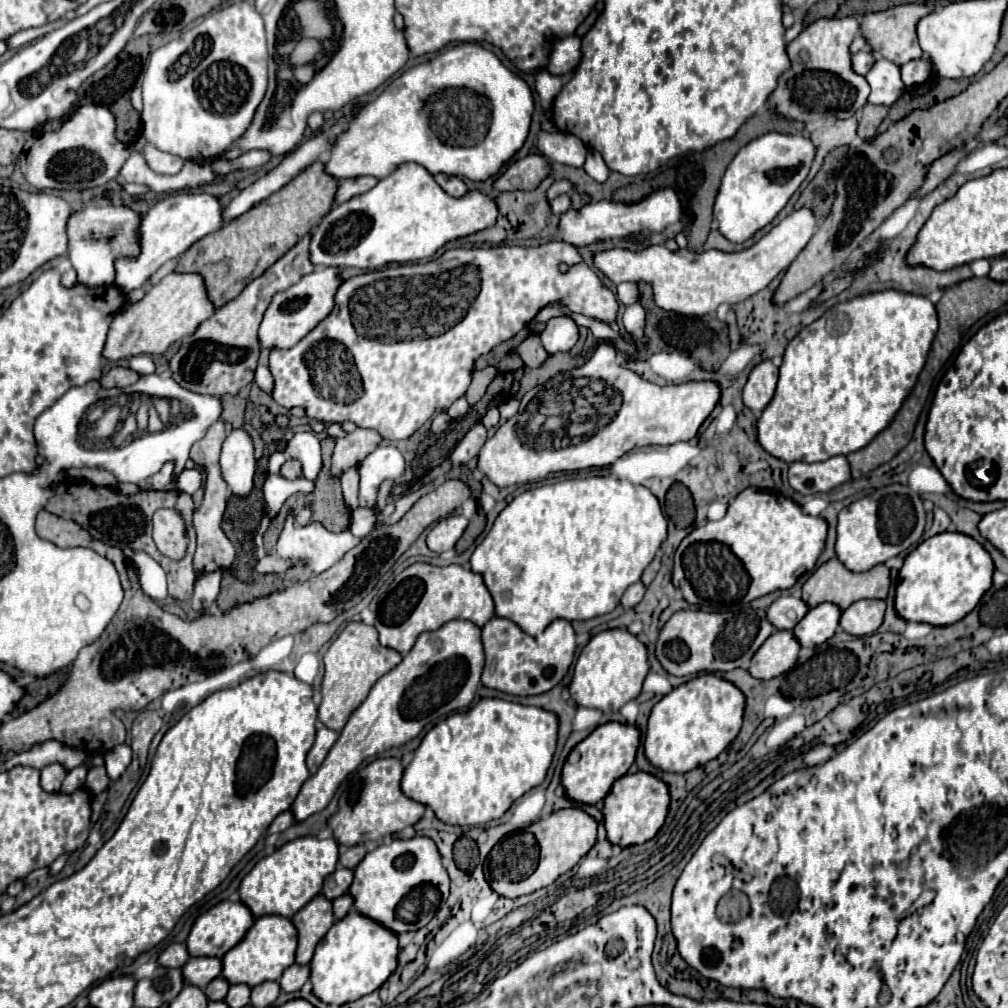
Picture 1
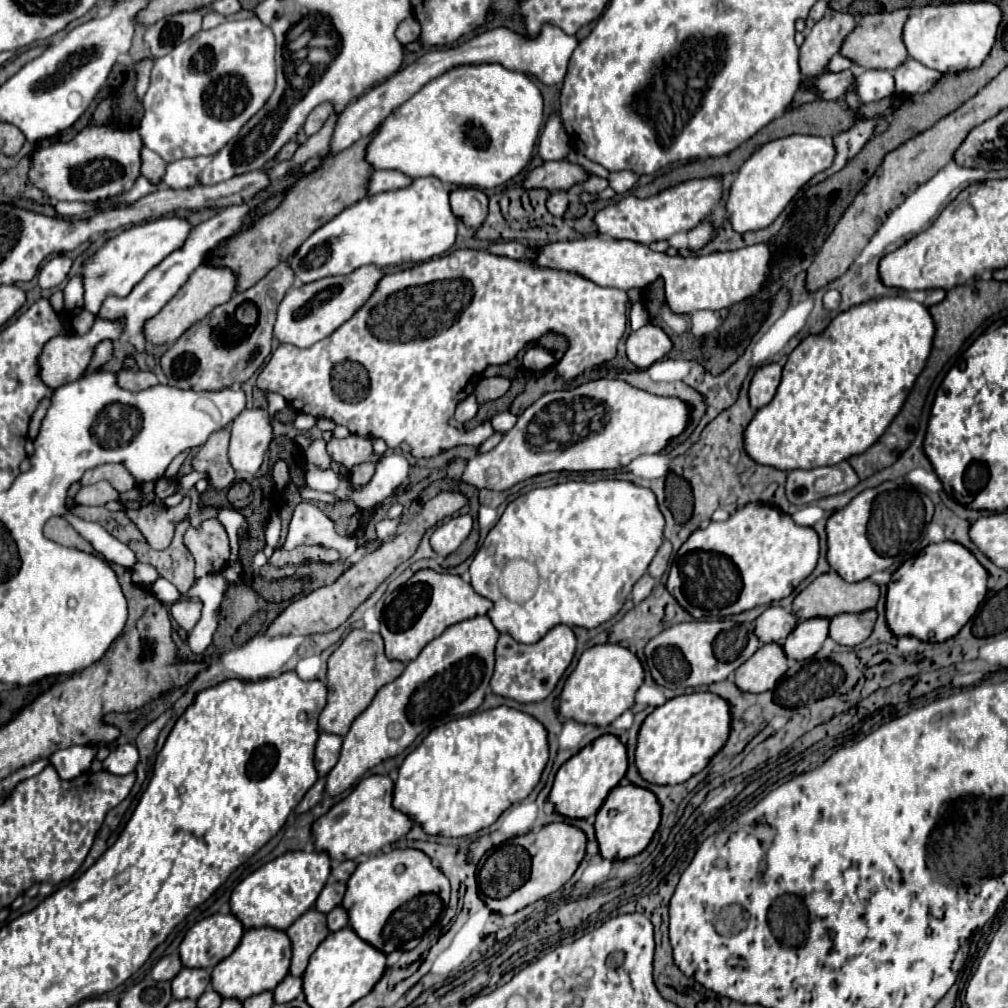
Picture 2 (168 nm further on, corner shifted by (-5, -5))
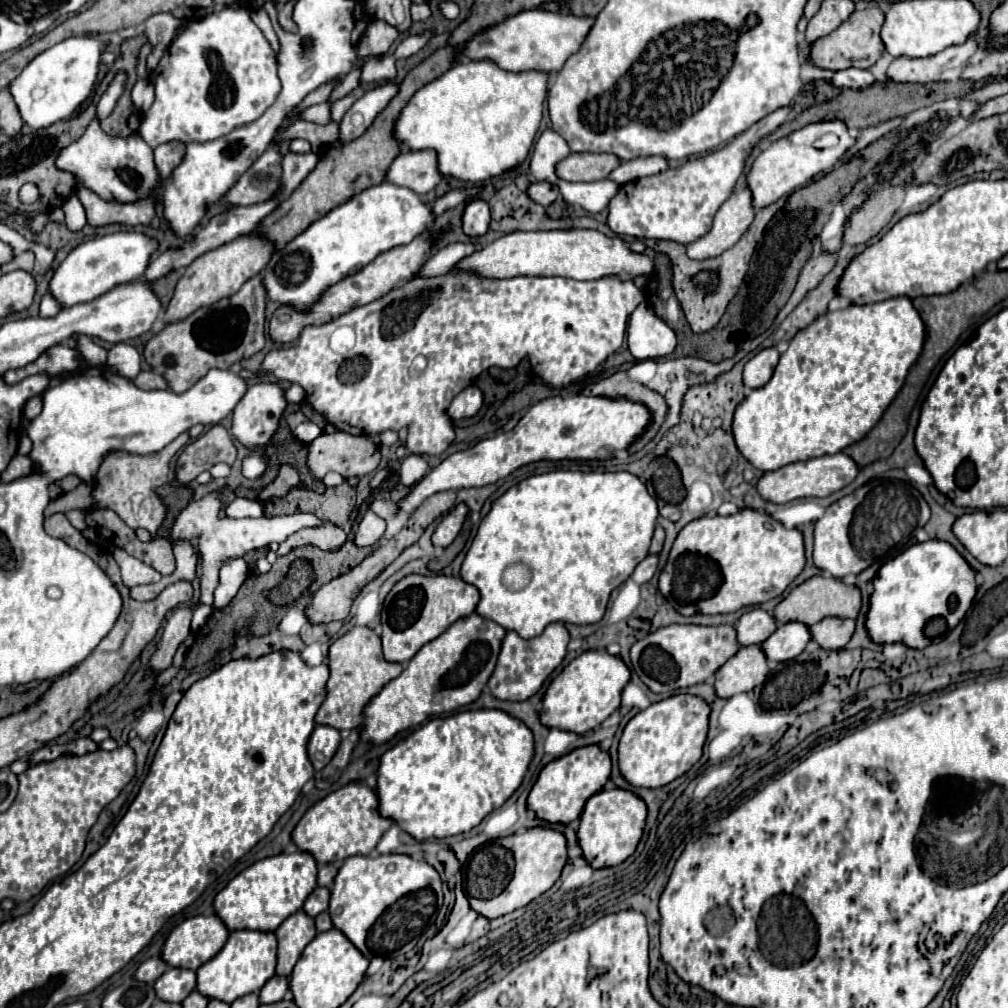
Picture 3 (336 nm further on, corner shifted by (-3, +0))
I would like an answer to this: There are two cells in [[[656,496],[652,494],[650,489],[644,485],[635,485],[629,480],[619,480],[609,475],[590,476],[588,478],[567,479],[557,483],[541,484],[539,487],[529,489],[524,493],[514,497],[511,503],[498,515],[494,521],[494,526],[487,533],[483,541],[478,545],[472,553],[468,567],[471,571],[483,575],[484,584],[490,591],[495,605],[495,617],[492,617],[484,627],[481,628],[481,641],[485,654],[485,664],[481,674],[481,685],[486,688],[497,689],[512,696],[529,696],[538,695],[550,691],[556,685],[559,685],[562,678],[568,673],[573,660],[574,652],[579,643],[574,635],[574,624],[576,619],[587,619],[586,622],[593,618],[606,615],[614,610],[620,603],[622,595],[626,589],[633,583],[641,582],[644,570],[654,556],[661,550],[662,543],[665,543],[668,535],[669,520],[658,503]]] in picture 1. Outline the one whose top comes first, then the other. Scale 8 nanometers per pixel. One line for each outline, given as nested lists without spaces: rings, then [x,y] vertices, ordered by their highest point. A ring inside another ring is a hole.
[[[607,474],[590,476],[585,479],[570,478],[557,483],[541,484],[539,487],[534,487],[534,489],[529,489],[514,497],[511,503],[506,505],[506,508],[495,519],[494,526],[487,533],[488,535],[484,537],[474,553],[472,553],[468,567],[471,568],[471,571],[483,575],[484,584],[486,584],[486,588],[488,588],[494,600],[495,616],[514,621],[522,631],[532,635],[532,637],[539,637],[546,630],[546,627],[556,619],[566,619],[566,621],[571,621],[574,624],[577,623],[576,619],[582,619],[582,621],[587,619],[586,622],[589,622],[595,617],[598,618],[613,611],[620,603],[626,589],[633,583],[641,582],[644,570],[650,565],[657,552],[661,550],[661,545],[665,543],[668,535],[669,520],[658,502],[652,491],[644,487],[644,485],[635,485],[632,481],[619,480]]]
[[[492,617],[481,628],[481,641],[485,654],[481,685],[512,696],[538,695],[550,691],[561,683],[575,659],[574,652],[579,640],[576,641],[572,627],[575,625],[571,621],[556,619],[539,637],[532,637],[510,619]]]

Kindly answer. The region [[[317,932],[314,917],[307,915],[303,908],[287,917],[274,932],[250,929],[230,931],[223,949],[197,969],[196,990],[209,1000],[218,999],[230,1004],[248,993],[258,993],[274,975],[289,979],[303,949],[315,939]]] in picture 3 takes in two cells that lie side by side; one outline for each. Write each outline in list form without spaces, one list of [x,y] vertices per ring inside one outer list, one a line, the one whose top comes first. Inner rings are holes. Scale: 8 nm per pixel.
[[[301,908],[287,917],[274,932],[278,941],[276,975],[289,979],[303,949],[317,935],[315,919]]]
[[[243,929],[230,931],[223,949],[197,969],[196,990],[207,999],[218,999],[230,1004],[248,993],[258,993],[276,975],[278,941],[275,932]]]

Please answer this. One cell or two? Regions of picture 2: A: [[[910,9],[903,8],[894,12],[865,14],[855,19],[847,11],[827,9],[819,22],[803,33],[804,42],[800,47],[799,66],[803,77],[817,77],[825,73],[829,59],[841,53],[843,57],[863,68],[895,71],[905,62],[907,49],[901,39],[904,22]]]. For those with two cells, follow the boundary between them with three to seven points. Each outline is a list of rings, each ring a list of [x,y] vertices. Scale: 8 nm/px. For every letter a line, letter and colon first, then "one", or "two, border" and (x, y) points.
A: two, border (857, 19), (854, 27), (842, 40), (839, 47), (840, 52)

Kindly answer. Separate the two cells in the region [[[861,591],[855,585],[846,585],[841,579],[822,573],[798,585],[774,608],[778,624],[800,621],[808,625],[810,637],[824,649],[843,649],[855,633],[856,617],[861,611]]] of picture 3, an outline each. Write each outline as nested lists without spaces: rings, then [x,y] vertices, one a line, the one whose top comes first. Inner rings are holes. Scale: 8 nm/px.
[[[822,573],[815,575],[798,585],[774,608],[778,624],[800,621],[804,625],[815,625],[825,617],[856,619],[861,611],[861,591],[855,585],[846,585],[841,579]]]
[[[825,617],[824,620],[809,626],[810,637],[824,649],[843,649],[855,633],[855,619]]]

